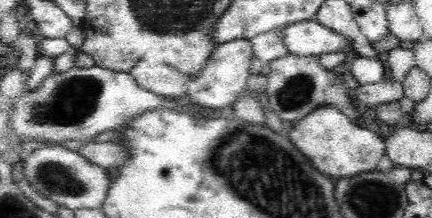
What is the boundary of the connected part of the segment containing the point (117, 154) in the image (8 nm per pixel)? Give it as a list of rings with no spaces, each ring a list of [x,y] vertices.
[[[119,140],[108,142],[90,141],[87,144],[80,144],[76,152],[87,158],[92,164],[106,169],[120,167],[127,159],[125,146]]]

